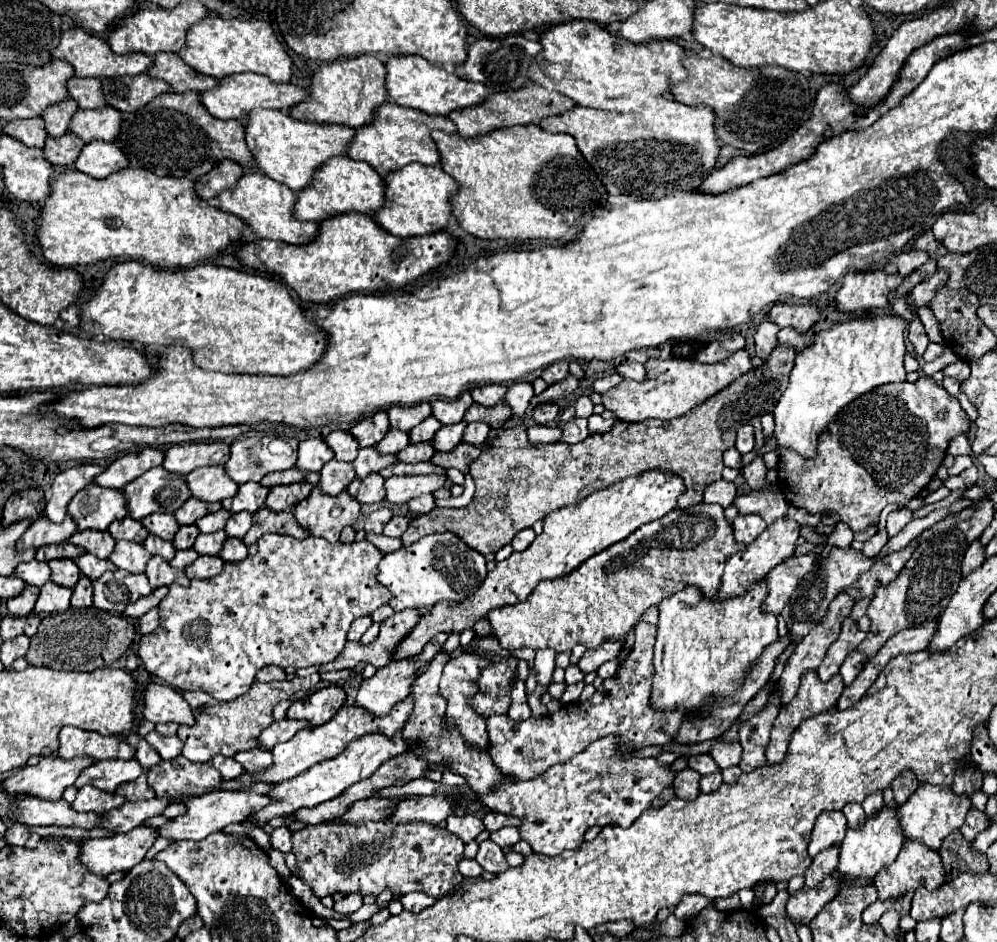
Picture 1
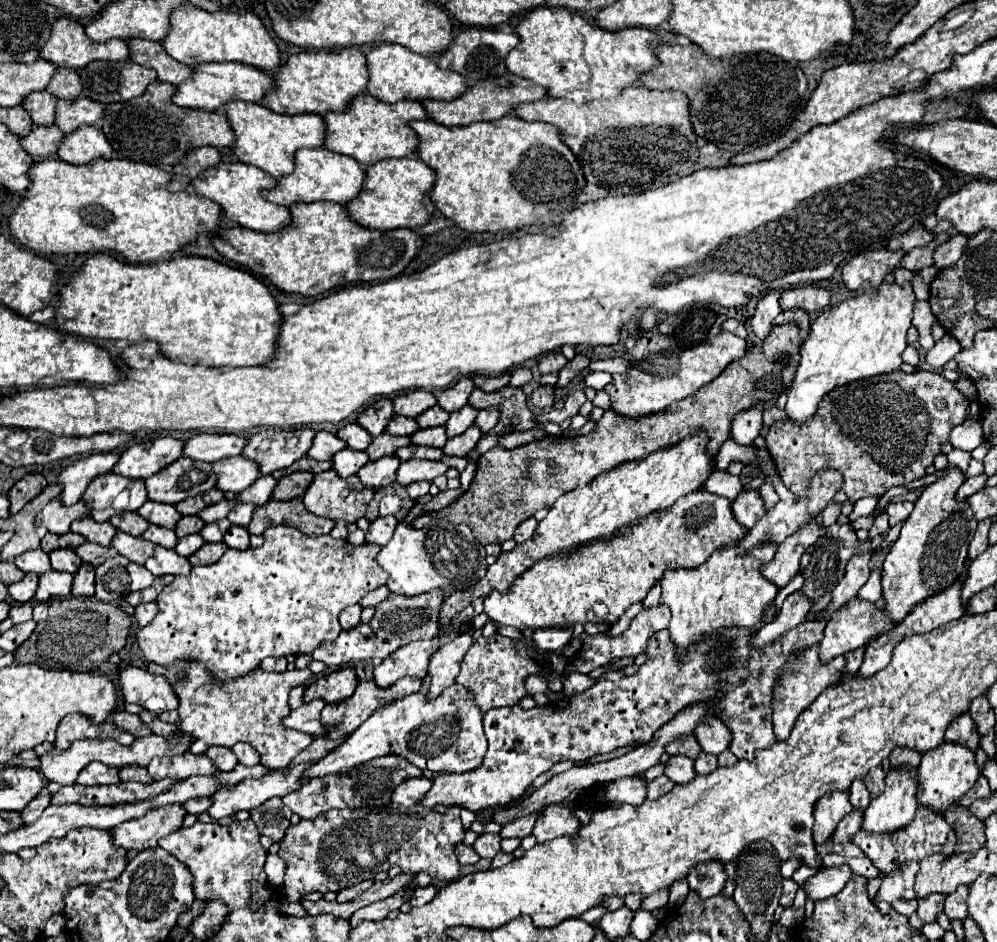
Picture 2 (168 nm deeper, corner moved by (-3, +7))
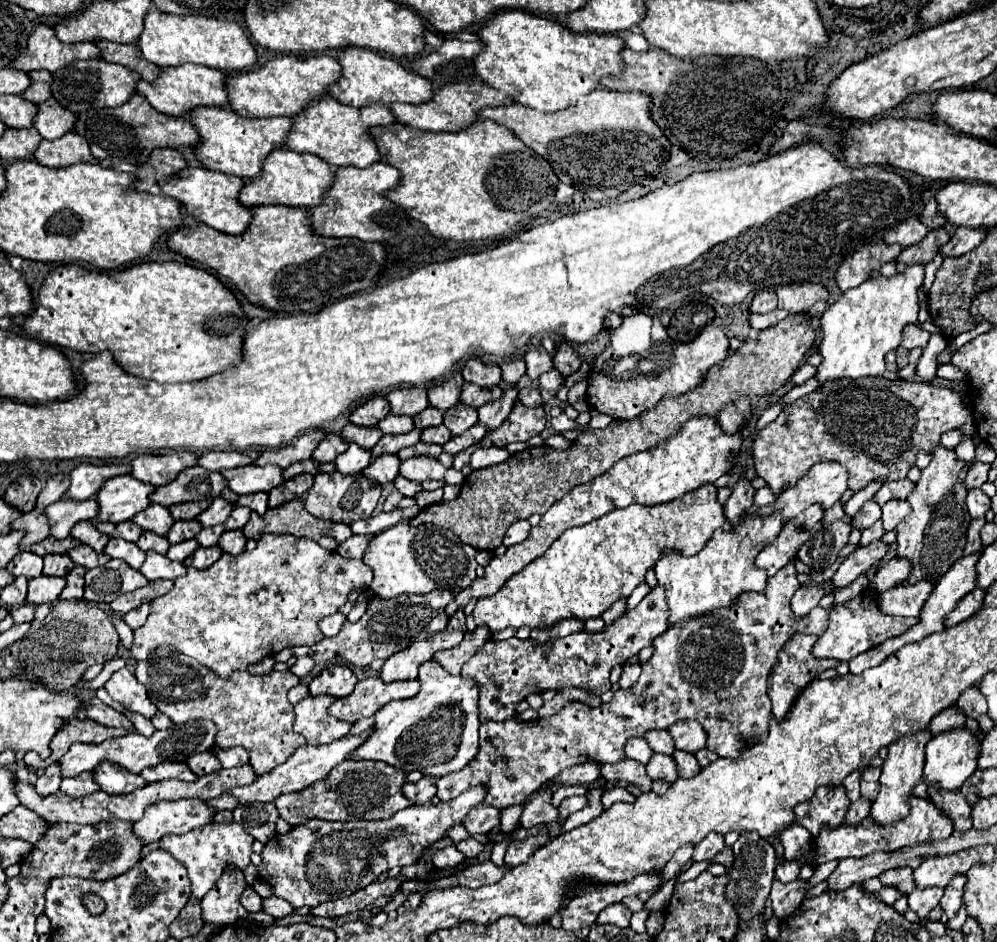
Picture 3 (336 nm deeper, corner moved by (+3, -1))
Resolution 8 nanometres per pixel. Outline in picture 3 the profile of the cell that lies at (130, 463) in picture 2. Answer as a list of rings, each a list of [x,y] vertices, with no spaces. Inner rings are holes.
[[[177,450],[165,454],[137,454],[131,462],[131,476],[151,486],[163,486],[169,484],[183,468],[187,466]]]

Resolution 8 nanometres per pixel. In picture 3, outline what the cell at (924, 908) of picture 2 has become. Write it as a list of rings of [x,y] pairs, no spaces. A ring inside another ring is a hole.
[[[915,888],[909,896],[909,910],[913,910],[921,920],[925,920],[927,914],[939,904],[941,896],[943,896],[941,888],[927,888],[927,890]]]

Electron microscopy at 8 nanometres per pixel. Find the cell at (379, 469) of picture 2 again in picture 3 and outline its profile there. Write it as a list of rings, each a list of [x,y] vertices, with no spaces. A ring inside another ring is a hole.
[[[385,454],[385,456],[379,456],[377,460],[373,460],[365,470],[363,470],[363,476],[367,480],[373,480],[377,484],[387,484],[387,482],[393,482],[399,474],[399,458],[395,454]]]

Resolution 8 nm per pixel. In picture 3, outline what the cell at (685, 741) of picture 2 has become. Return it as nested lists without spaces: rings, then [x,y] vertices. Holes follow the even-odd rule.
[[[667,730],[647,732],[645,740],[649,742],[653,752],[659,752],[659,754],[673,754],[675,752],[675,742],[673,742],[673,738],[671,738],[671,734]]]

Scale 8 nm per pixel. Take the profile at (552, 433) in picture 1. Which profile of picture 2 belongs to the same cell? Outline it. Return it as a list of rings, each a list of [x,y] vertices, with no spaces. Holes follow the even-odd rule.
[[[533,428],[529,432],[513,432],[513,434],[505,434],[499,438],[499,444],[497,446],[503,446],[503,448],[517,448],[521,444],[527,444],[527,442],[533,442],[537,438],[543,438],[545,432],[541,428]]]

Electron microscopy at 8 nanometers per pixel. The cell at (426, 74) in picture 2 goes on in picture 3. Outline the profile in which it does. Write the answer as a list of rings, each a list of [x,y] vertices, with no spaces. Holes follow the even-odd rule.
[[[347,48],[343,54],[337,58],[339,64],[343,66],[341,78],[329,88],[329,94],[349,106],[363,108],[367,104],[385,104],[391,106],[395,102],[407,102],[407,104],[423,104],[425,100],[431,100],[435,94],[435,86],[425,80],[423,76],[409,72],[403,68],[399,62],[393,58],[381,56],[373,50],[363,50],[363,48]]]

